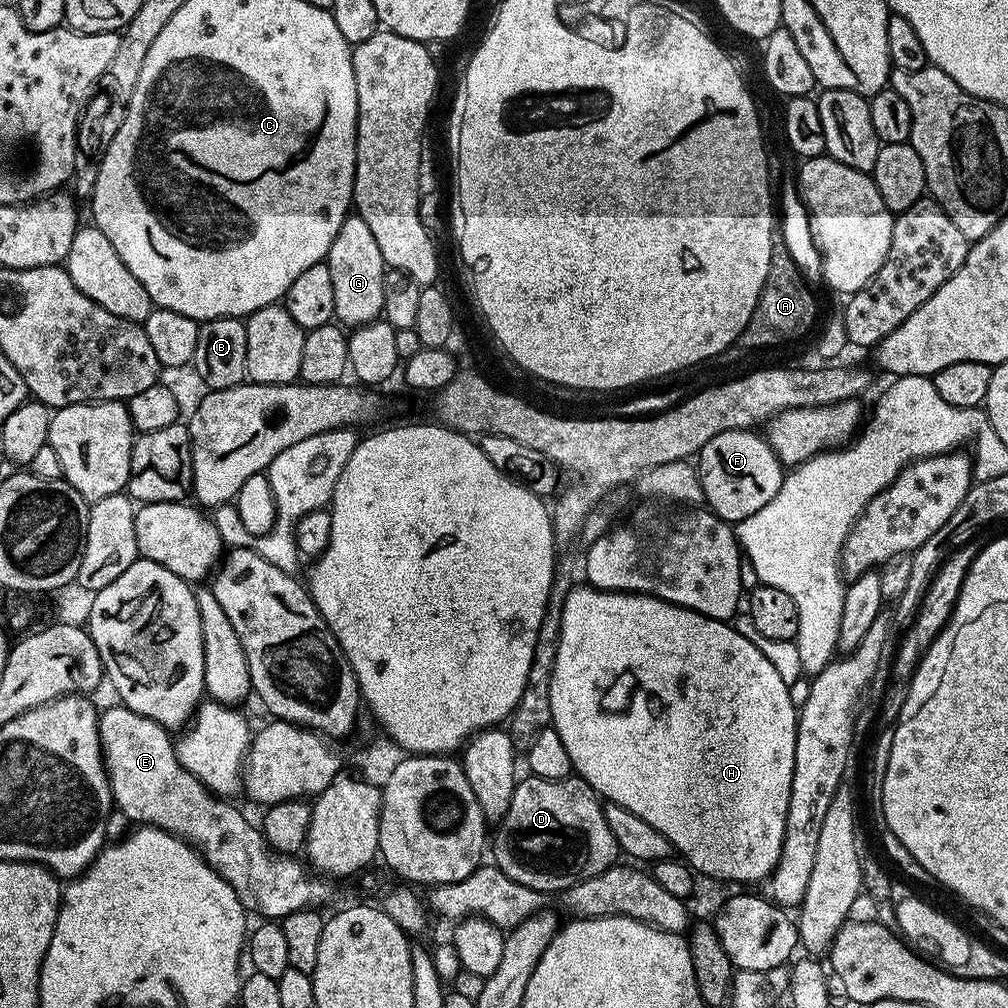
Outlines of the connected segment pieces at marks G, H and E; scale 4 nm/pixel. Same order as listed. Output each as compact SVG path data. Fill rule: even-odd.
M350 214L342 226L338 226L338 234L334 234L334 242L330 242L326 263L334 282L335 319L349 329L361 328L371 320L381 319L386 265L374 233L361 216Z
M591 586L573 587L564 600L560 619L558 654L550 678L551 727L558 730L562 746L570 753L575 775L586 781L609 804L617 804L630 814L638 814L642 822L650 822L658 834L671 842L693 872L712 880L733 880L736 884L767 881L782 854L782 838L786 834L786 810L790 806L790 782L794 782L794 746L798 710L790 698L790 686L782 682L778 670L754 642L742 638L731 623L703 616L689 608L660 600L642 592L604 592Z
M115 706L116 708L108 708L99 713L100 718L100 749L104 755L104 769L108 772L108 781L110 782L110 788L112 790L112 803L128 820L137 820L135 823L140 826L153 826L155 828L162 828L167 832L172 833L173 837L187 840L197 852L203 856L205 862L212 867L218 875L224 879L230 887L234 890L234 894L238 894L238 898L242 902L245 913L251 914L252 912L256 918L263 918L268 922L279 922L284 919L285 916L294 914L298 910L303 908L312 908L313 906L320 906L316 904L324 904L332 896L332 888L327 879L323 875L317 874L303 859L297 858L292 854L281 854L274 851L264 839L264 833L259 827L256 828L239 812L238 809L232 805L227 799L221 798L216 795L215 792L210 792L207 786L201 782L201 780L194 774L190 774L190 770L186 770L182 766L182 762L176 756L176 746L174 743L174 736L169 729L163 728L158 722L154 722L154 718L146 718L142 714L138 714L134 710L125 708L123 706Z

